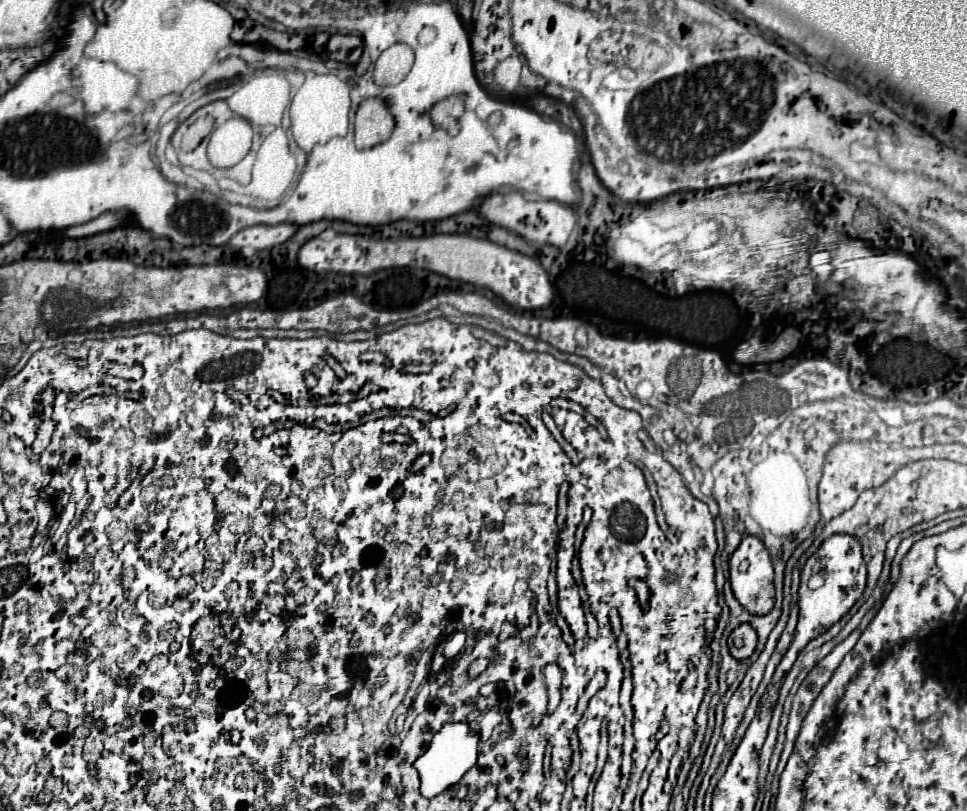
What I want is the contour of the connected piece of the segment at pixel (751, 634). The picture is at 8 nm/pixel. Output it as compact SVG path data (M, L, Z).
M742 623L742 627L736 627L734 633L728 639L730 653L738 661L748 659L754 653L756 643L758 643L758 635L756 635L756 631L748 623Z

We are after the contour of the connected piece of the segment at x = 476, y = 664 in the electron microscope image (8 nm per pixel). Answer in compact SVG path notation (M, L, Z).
M478 658L474 660L471 663L468 671L469 681L479 676L488 667L489 663L490 660L487 658Z

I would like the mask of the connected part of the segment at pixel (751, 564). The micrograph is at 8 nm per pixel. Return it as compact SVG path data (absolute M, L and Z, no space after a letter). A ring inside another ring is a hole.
M746 535L740 543L740 547L734 551L730 559L730 583L734 597L742 607L746 607L748 613L752 615L766 615L772 611L774 605L774 567L770 553L766 551L764 543L758 537Z

